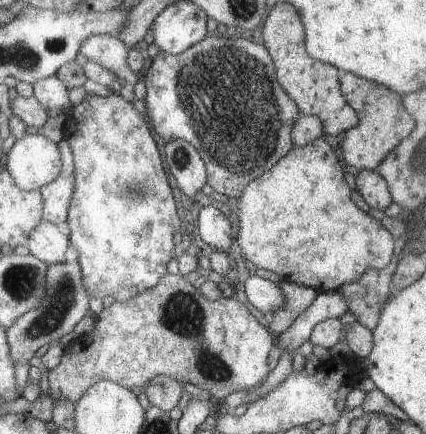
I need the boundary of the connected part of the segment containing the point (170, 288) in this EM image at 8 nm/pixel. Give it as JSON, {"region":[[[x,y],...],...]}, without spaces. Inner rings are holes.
{"region":[[[180,274],[177,275],[164,275],[163,278],[156,283],[155,287],[142,291],[140,294],[129,298],[127,301],[113,302],[108,307],[102,309],[98,315],[93,315],[94,329],[89,334],[84,334],[76,337],[72,342],[68,343],[65,347],[64,354],[61,358],[61,363],[58,363],[56,367],[48,370],[48,382],[49,391],[51,397],[54,400],[62,397],[67,401],[74,404],[94,383],[101,380],[109,380],[113,383],[119,384],[121,387],[130,390],[131,387],[142,388],[144,383],[148,382],[151,378],[155,378],[156,375],[173,378],[176,382],[187,382],[196,386],[201,391],[203,390],[210,397],[216,399],[227,399],[229,394],[233,394],[236,391],[254,390],[259,386],[262,386],[270,374],[268,369],[268,353],[272,349],[272,335],[250,315],[250,311],[242,305],[238,300],[233,298],[219,298],[218,300],[210,302],[206,300],[198,291],[198,287],[195,284],[191,284],[186,281]]]}

